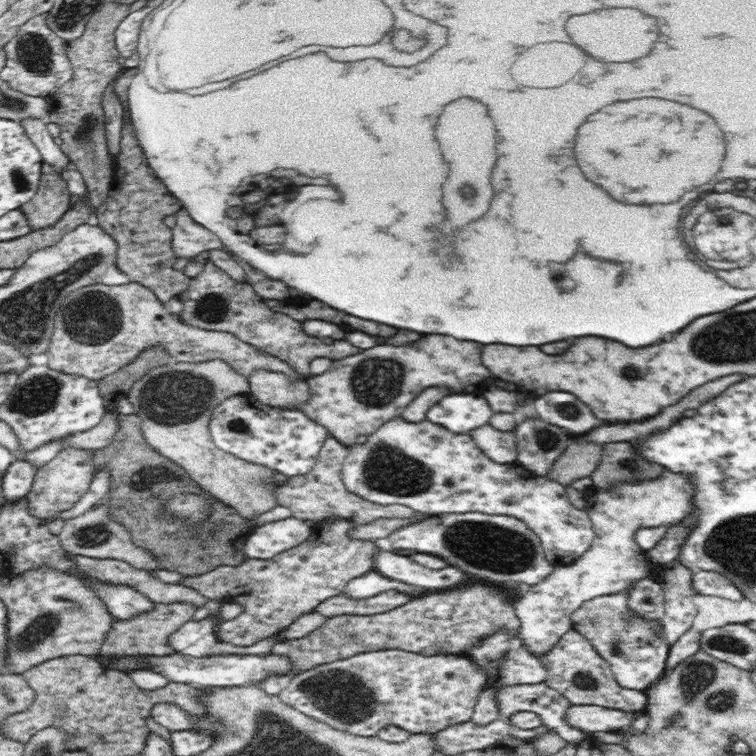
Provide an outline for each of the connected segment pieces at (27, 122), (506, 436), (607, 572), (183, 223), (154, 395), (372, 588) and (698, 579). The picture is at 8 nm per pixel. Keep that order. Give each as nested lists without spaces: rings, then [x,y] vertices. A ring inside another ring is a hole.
[[[24,118],[22,126],[26,128],[28,138],[34,142],[34,146],[40,150],[44,164],[52,164],[54,172],[62,174],[68,172],[72,166],[72,162],[68,160],[68,156],[60,150],[60,146],[54,142],[54,138],[48,134],[46,130],[46,122],[38,120],[38,118]]]
[[[486,424],[478,430],[472,430],[470,436],[480,446],[480,450],[498,464],[520,464],[518,462],[518,440],[514,430],[496,430]]]
[[[670,470],[654,480],[644,482],[624,482],[610,486],[608,490],[588,488],[586,492],[586,512],[596,530],[596,540],[584,556],[576,562],[556,568],[540,584],[522,588],[522,596],[516,600],[514,610],[522,622],[520,642],[528,654],[538,660],[546,656],[560,638],[572,630],[572,612],[582,608],[586,602],[606,594],[620,594],[630,586],[630,582],[644,580],[648,572],[646,550],[636,544],[636,532],[642,528],[658,528],[664,524],[678,524],[692,512],[690,504],[694,500],[694,484],[686,474],[672,474]]]
[[[184,208],[174,216],[176,226],[172,238],[172,252],[176,254],[176,258],[196,260],[202,252],[224,248],[218,236],[214,232],[208,232],[208,228],[204,228],[202,224],[196,224],[196,220],[192,220]]]
[[[222,360],[196,366],[174,364],[156,368],[150,374],[142,376],[128,394],[128,400],[136,408],[136,414],[142,418],[144,440],[172,464],[178,464],[200,490],[212,494],[222,504],[240,512],[244,520],[276,508],[276,484],[272,480],[274,472],[266,466],[250,464],[238,456],[218,450],[214,438],[210,436],[208,424],[212,410],[220,402],[232,396],[248,394],[248,378],[234,372],[234,368]]]
[[[372,570],[364,576],[358,576],[354,580],[350,580],[346,584],[346,590],[344,594],[352,600],[364,600],[364,598],[372,598],[372,596],[378,596],[382,592],[388,592],[388,590],[396,590],[396,592],[406,592],[406,594],[412,594],[412,596],[420,596],[420,594],[426,594],[426,590],[422,586],[408,586],[404,582],[398,582],[398,580],[388,580],[386,576],[382,576],[380,572]]]
[[[696,570],[696,574],[692,576],[692,586],[696,594],[704,594],[704,596],[722,596],[734,602],[744,600],[744,592],[740,592],[736,588],[736,584],[732,584],[732,580],[728,580],[724,574],[720,572],[708,572],[708,570]]]

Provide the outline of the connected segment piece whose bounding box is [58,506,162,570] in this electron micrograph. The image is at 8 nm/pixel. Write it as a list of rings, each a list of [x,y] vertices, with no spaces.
[[[108,506],[88,510],[78,518],[66,520],[66,526],[60,532],[60,546],[70,554],[70,556],[88,556],[88,558],[112,558],[112,560],[122,560],[132,564],[134,568],[144,568],[144,570],[162,570],[162,566],[156,562],[152,552],[136,548],[132,544],[132,534],[128,532],[126,524],[112,524],[108,518]]]

